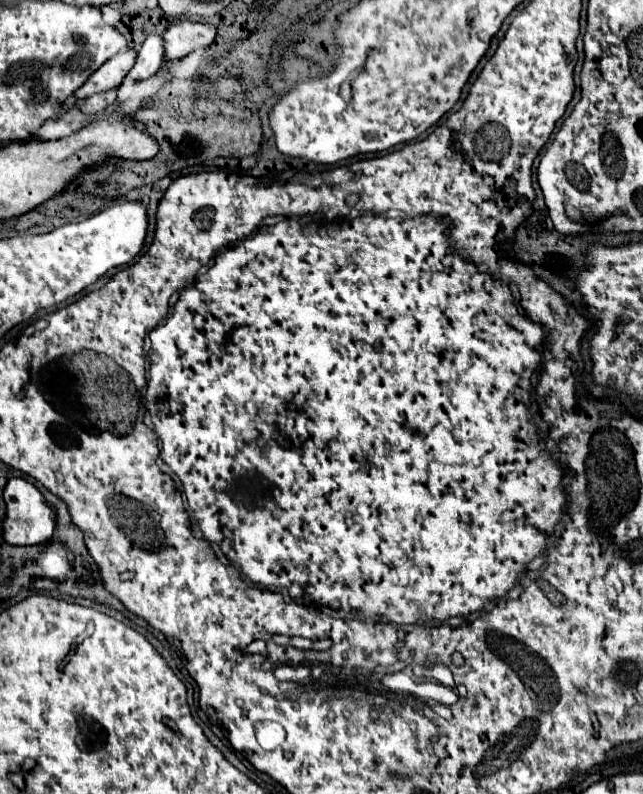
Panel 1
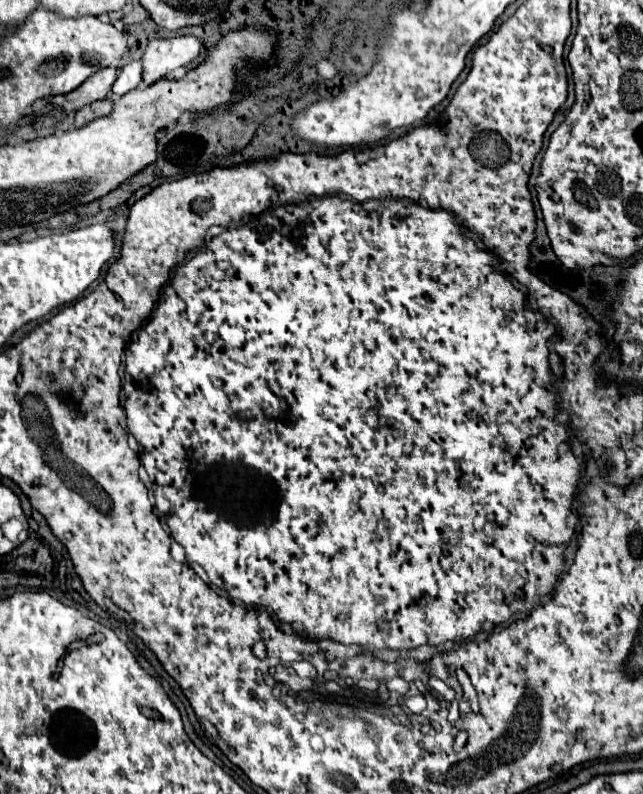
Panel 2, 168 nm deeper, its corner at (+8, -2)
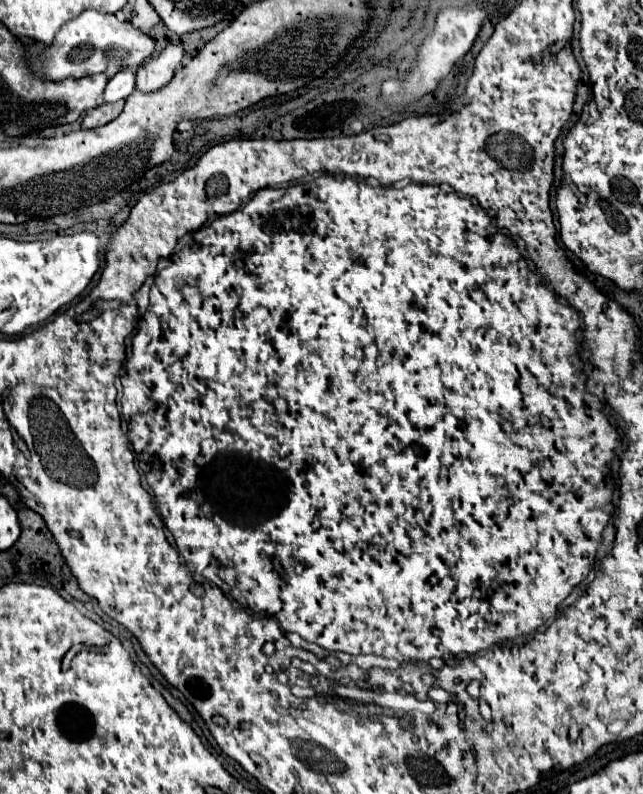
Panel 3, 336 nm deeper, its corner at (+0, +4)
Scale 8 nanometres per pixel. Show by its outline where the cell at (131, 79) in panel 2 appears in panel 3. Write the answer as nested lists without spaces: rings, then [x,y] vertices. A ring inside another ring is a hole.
[[[119,71],[117,75],[113,75],[105,87],[103,93],[103,101],[105,103],[115,103],[119,99],[129,97],[135,91],[135,71]]]

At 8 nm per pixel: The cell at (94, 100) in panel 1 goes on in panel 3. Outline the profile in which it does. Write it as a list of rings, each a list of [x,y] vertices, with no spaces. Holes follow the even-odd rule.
[[[123,101],[103,103],[103,105],[95,107],[93,111],[87,111],[87,113],[85,113],[85,117],[83,117],[83,121],[81,121],[81,127],[83,127],[83,129],[101,127],[101,125],[113,121],[121,111],[123,111]]]

